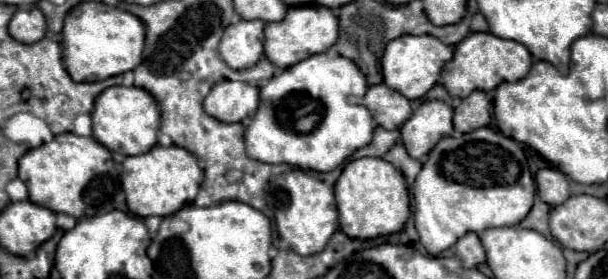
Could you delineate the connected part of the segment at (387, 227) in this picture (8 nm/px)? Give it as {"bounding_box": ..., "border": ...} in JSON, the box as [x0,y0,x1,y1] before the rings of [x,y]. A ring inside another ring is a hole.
{"bounding_box":[336,157,410,239],"border":[[[362,157],[346,163],[336,181],[336,203],[340,229],[352,239],[374,239],[398,233],[410,217],[410,197],[404,175],[380,157]]]}

